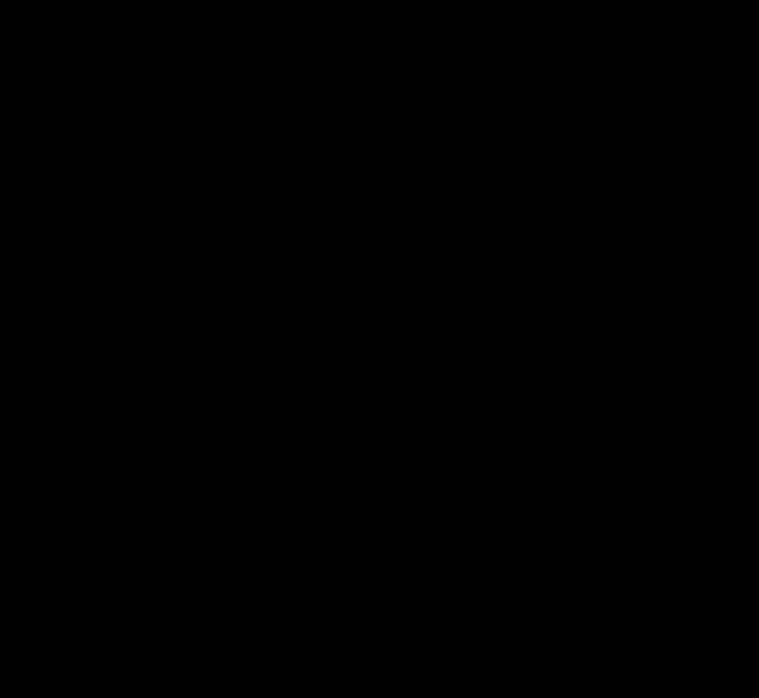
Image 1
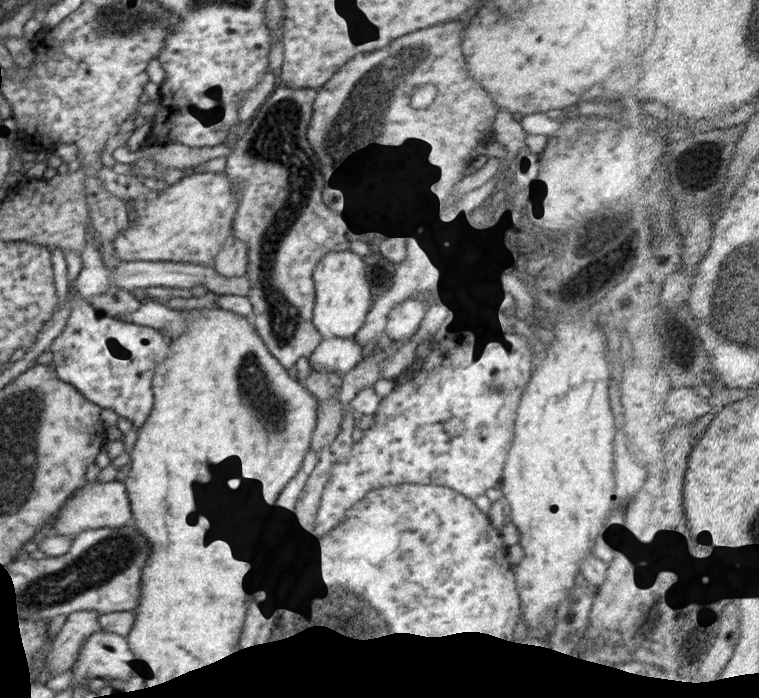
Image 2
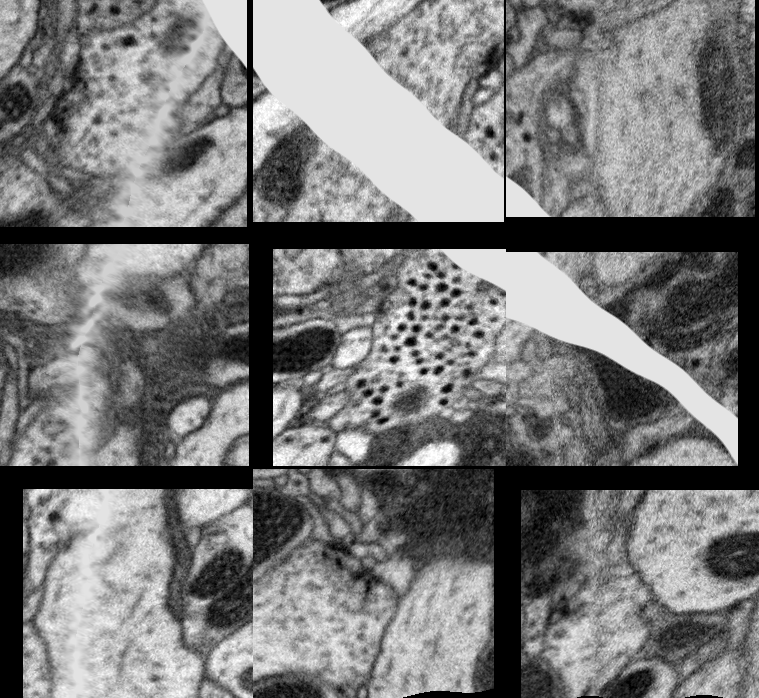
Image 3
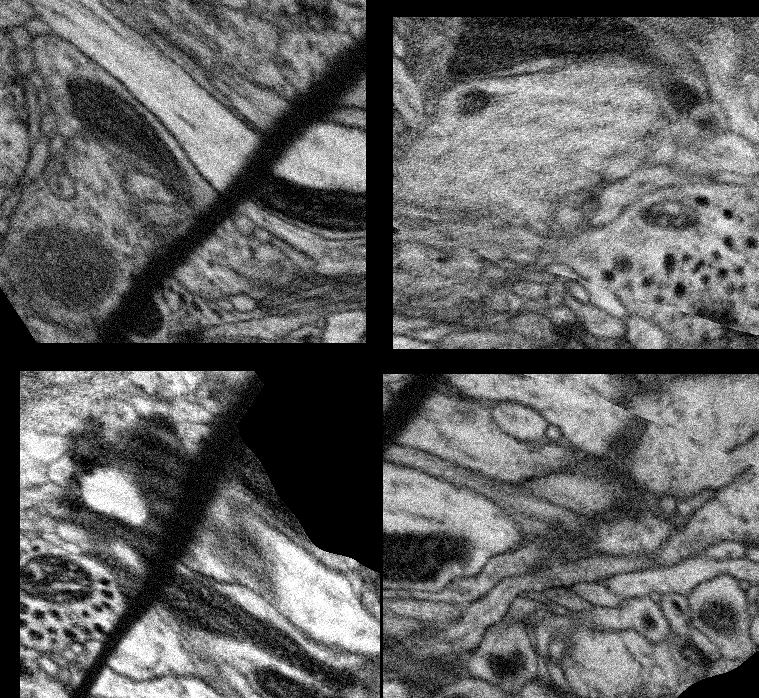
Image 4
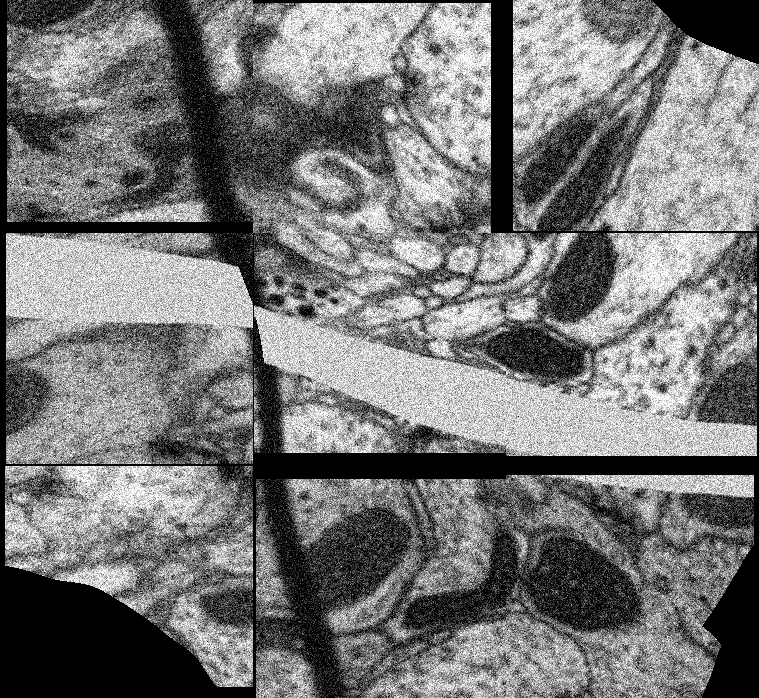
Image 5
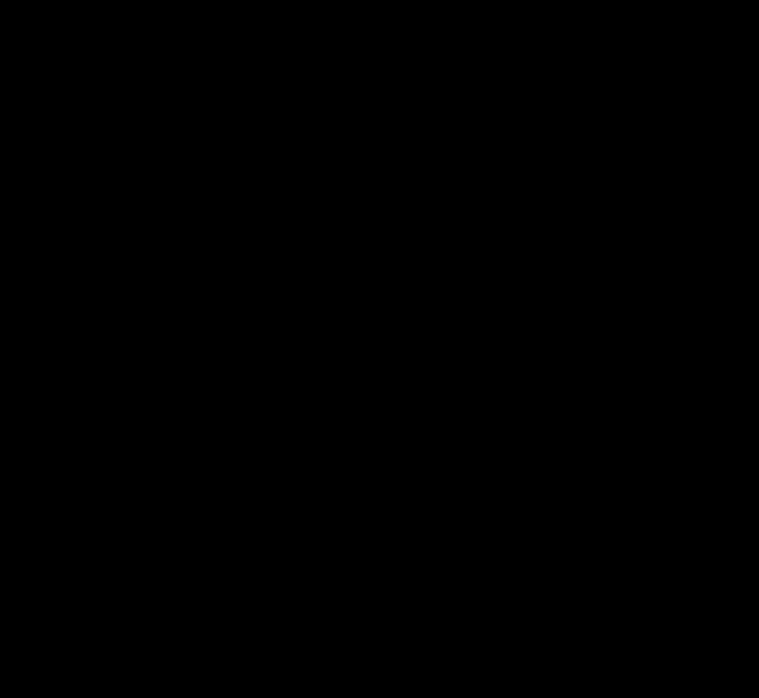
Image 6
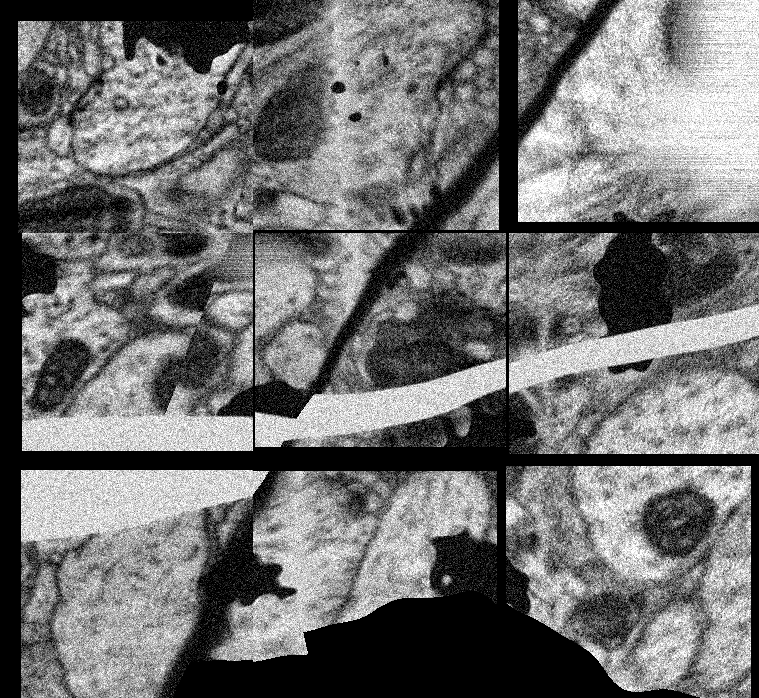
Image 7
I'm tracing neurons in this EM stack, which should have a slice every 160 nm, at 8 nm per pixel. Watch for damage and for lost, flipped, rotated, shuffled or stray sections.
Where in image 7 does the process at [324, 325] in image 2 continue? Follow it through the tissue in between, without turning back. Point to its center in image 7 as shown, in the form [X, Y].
[273, 294]

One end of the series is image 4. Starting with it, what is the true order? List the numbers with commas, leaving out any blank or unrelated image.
4, 3, 7, 5, 2

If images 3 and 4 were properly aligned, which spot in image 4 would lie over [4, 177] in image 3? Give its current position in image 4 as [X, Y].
[349, 317]

